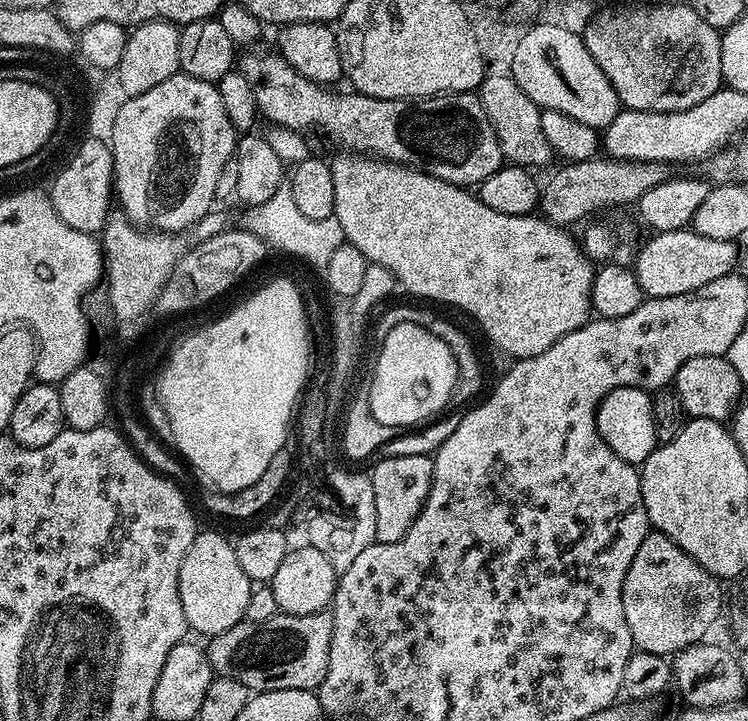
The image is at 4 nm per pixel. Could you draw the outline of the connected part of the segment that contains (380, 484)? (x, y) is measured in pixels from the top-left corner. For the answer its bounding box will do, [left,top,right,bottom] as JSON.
[370,454,434,543]

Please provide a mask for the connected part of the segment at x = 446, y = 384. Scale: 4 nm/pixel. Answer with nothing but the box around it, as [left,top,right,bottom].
[370,324,456,430]

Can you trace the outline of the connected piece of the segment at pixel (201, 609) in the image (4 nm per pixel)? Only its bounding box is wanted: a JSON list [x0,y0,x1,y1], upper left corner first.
[178,531,253,638]

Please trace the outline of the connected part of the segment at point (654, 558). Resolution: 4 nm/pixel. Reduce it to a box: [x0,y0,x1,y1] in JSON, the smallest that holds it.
[622,531,722,657]

